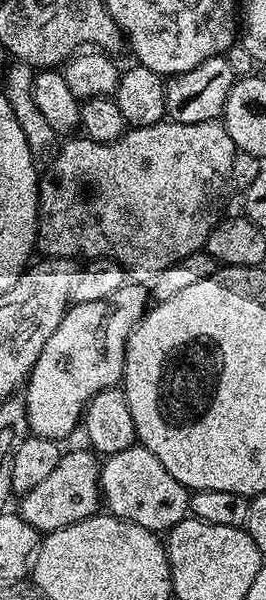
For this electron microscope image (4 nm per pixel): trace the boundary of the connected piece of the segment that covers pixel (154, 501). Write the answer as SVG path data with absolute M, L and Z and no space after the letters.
M135 444L119 453L109 454L101 462L101 473L99 483L101 485L101 500L105 508L121 521L131 521L145 529L155 531L169 531L173 525L180 523L188 516L188 489L185 489L172 474L169 473L167 462L156 459L152 451L148 451L144 446Z

